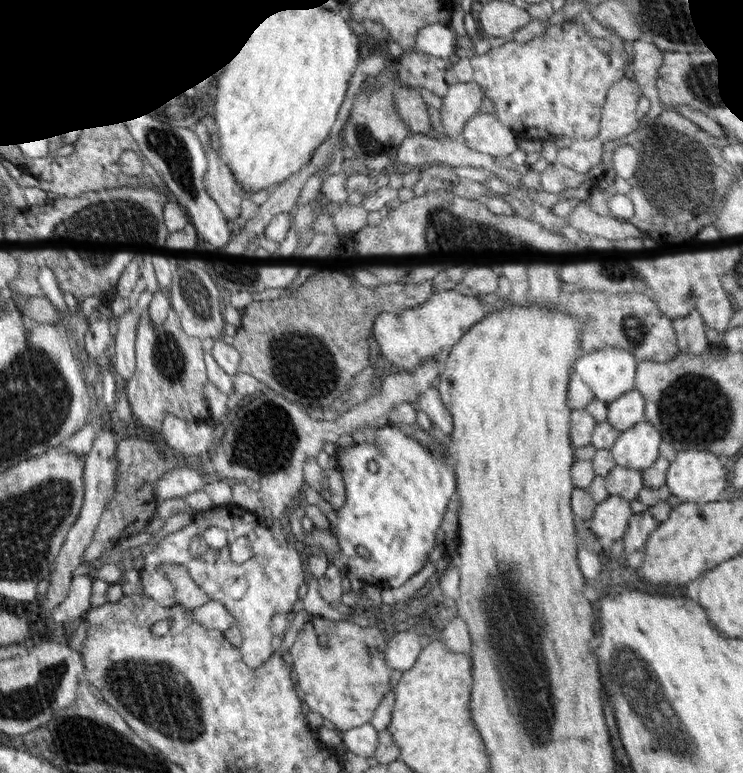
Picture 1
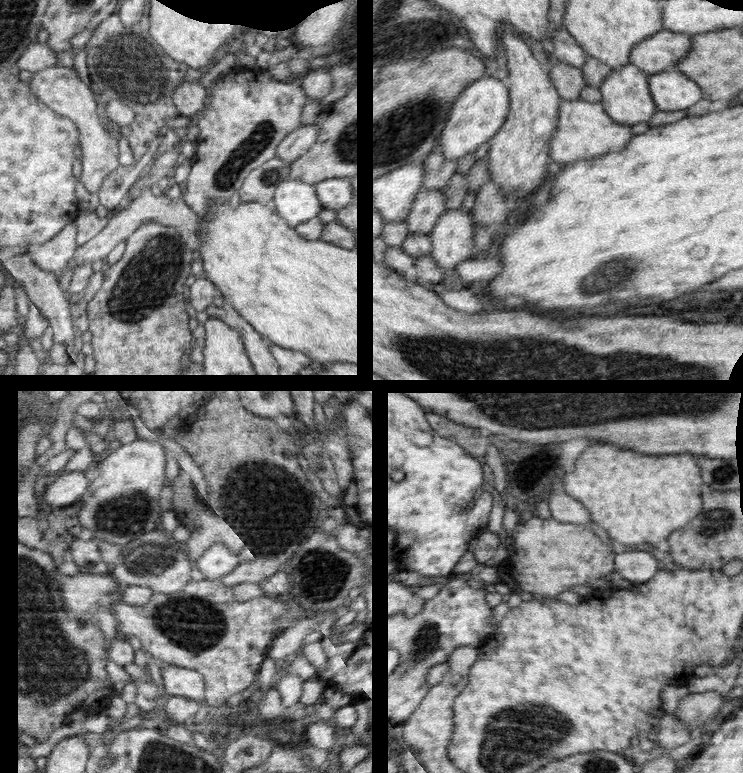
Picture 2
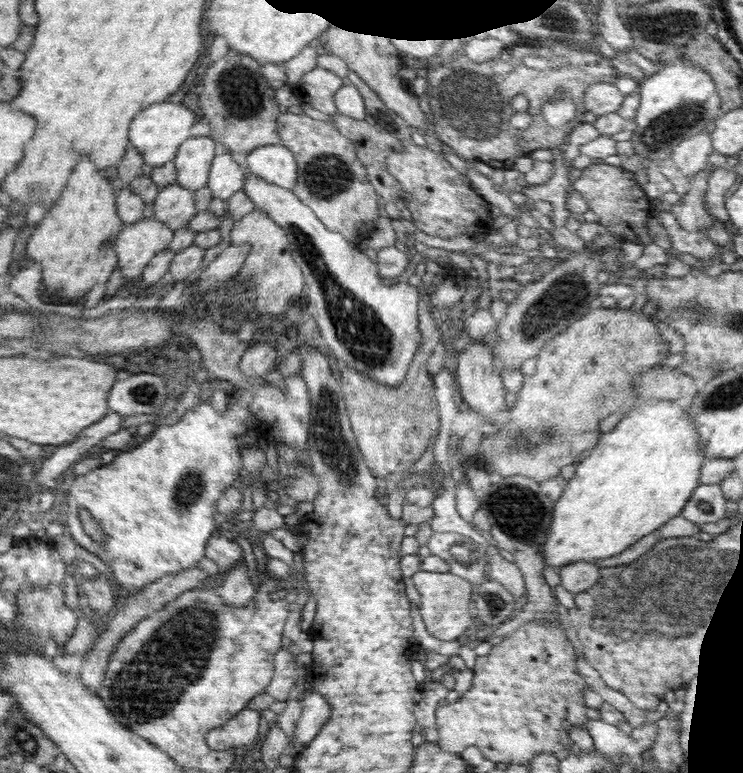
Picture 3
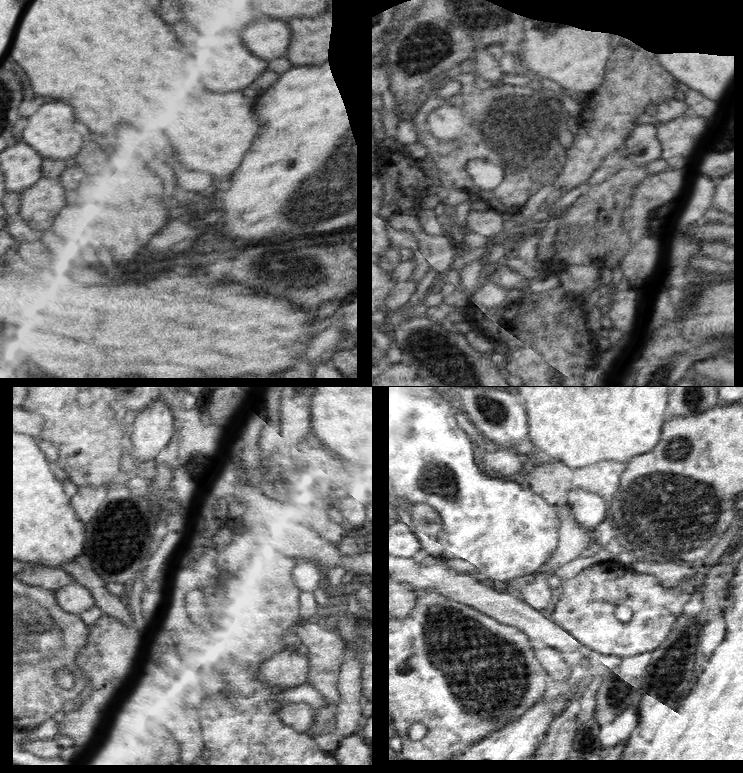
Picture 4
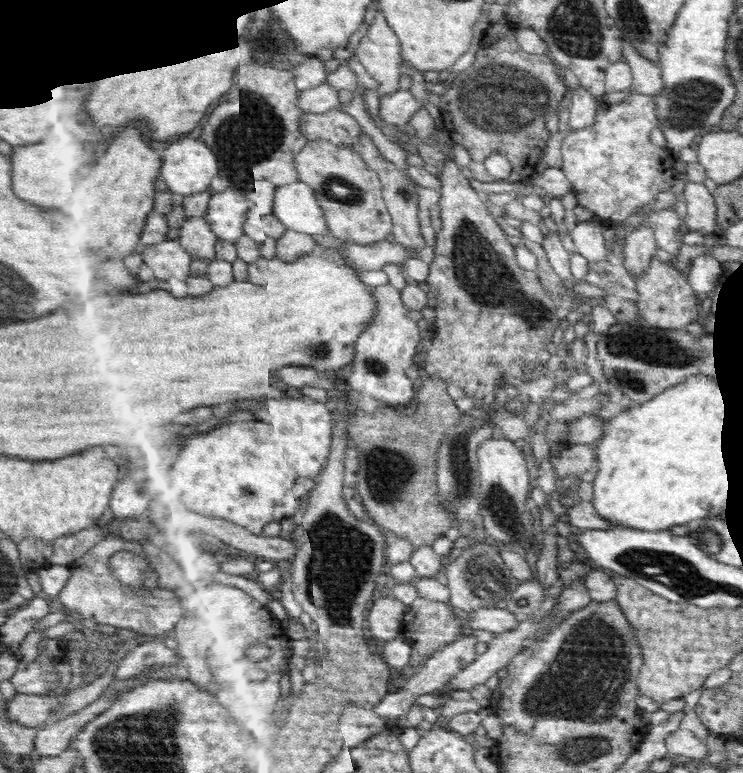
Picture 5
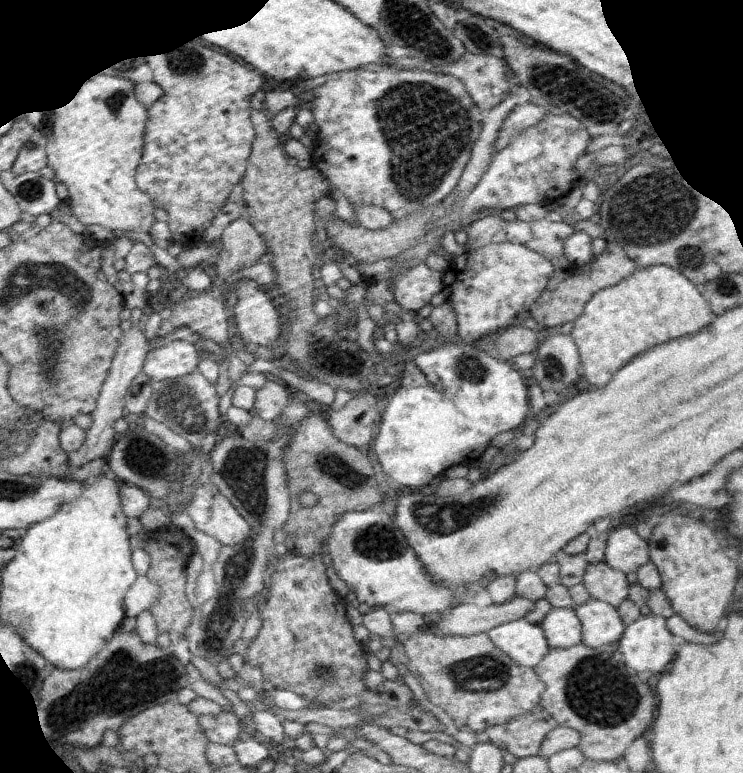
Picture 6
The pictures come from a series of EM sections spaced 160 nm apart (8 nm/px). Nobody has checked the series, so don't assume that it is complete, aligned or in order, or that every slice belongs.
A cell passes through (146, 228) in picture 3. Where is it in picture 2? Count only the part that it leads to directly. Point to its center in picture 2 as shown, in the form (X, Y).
(452, 240)

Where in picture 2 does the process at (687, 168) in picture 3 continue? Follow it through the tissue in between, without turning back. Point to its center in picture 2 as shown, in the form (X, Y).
(41, 289)

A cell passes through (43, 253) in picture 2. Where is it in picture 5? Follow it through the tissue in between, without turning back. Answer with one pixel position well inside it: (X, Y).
(588, 238)

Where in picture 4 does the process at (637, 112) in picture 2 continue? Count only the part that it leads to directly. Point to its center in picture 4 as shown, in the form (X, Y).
(226, 66)

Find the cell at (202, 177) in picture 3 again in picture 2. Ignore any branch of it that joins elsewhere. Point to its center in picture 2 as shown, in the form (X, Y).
(393, 192)

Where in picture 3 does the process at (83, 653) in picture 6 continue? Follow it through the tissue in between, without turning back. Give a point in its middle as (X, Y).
(642, 475)

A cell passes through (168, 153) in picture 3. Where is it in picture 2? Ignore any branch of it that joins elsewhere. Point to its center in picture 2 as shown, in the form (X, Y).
(482, 108)

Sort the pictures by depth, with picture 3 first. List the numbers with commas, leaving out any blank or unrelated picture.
3, 4, 6, 5, 1, 2

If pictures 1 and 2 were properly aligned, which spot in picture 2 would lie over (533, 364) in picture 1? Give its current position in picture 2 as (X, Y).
(276, 265)

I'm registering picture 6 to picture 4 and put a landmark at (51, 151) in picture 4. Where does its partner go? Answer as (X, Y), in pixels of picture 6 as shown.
(639, 620)

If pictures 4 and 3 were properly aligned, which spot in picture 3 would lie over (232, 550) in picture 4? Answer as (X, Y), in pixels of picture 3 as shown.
(382, 569)

